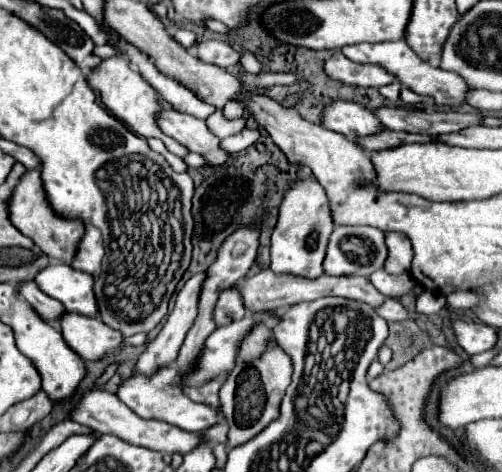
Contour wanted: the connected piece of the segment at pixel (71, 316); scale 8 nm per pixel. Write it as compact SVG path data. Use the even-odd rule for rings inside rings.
M66 312L60 316L60 330L66 344L84 360L100 360L122 344L120 332L92 316Z

